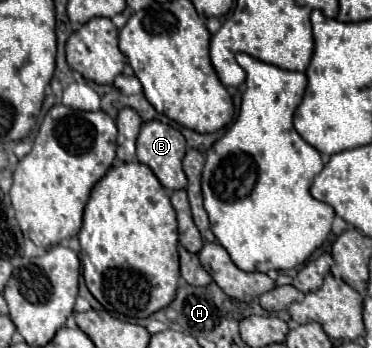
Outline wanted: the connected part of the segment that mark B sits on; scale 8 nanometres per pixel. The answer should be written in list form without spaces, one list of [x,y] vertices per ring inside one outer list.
[[[148,121],[140,129],[136,147],[138,161],[148,165],[168,191],[186,187],[188,181],[182,169],[186,139],[178,129],[162,121]]]

